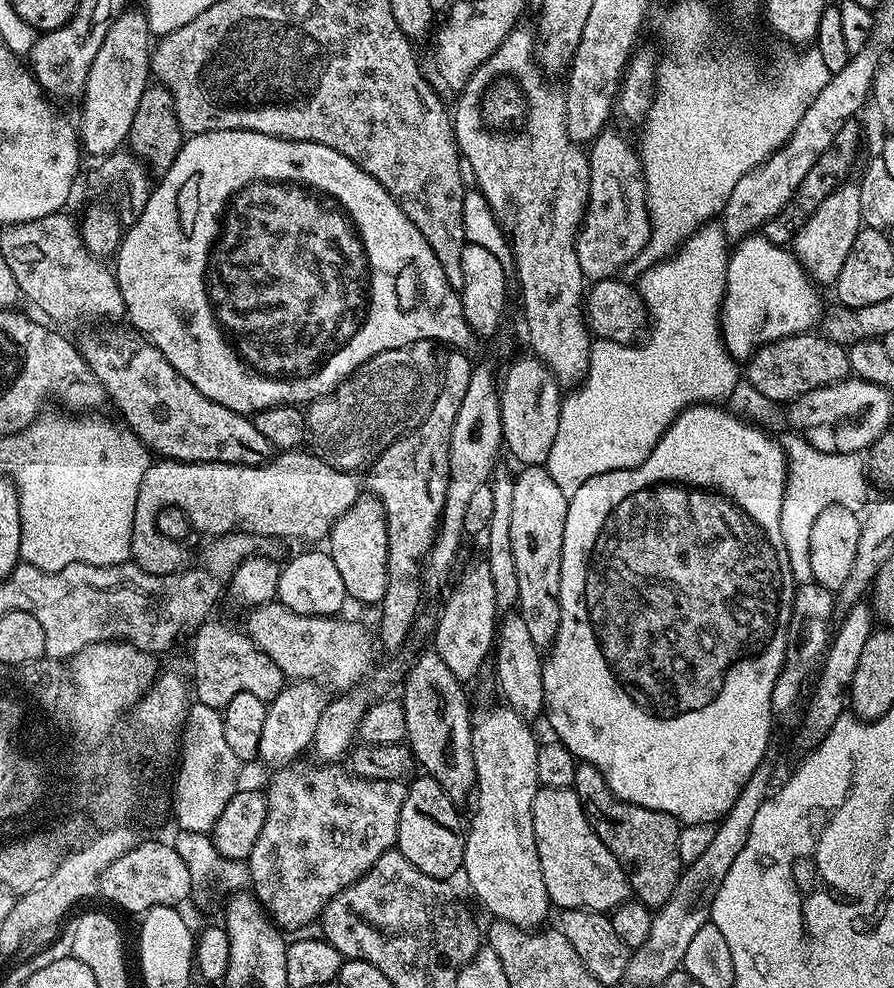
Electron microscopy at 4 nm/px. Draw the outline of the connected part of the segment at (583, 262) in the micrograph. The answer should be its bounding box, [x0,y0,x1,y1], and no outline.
[576,200,651,282]

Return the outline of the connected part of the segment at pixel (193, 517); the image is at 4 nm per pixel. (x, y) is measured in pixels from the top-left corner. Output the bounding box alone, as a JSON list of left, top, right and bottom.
[130,450,362,576]

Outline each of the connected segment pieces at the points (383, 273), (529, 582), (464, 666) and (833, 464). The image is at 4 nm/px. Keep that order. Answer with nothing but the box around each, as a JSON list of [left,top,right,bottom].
[[114,130,442,414],[510,466,569,650],[434,559,498,682],[778,447,869,570]]

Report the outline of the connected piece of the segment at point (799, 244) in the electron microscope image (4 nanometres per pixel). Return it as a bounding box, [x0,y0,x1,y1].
[794,182,863,285]

